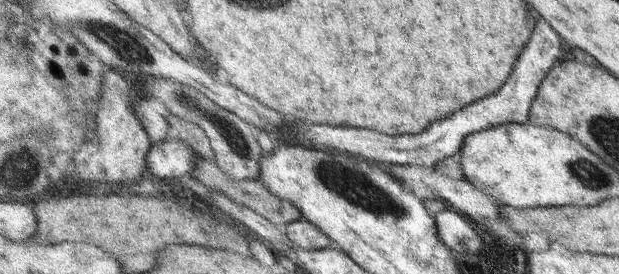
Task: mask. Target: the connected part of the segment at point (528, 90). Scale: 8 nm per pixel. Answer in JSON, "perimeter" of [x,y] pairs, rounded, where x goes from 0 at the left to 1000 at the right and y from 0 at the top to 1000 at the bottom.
{"perimeter":[[[874,77],[868,91],[868,113],[858,131],[855,164],[850,164],[845,182],[845,201],[830,245],[824,288],[800,347],[767,372],[761,391],[735,412],[735,427],[703,442],[703,456],[696,456],[696,471],[688,471],[687,485],[632,500],[632,493],[609,485],[599,471],[574,471],[574,464],[532,464],[532,456],[496,464],[473,434],[475,449],[468,453],[462,474],[456,474],[454,489],[441,493],[447,493],[447,518],[483,522],[502,540],[567,562],[617,602],[706,609],[711,588],[743,558],[756,493],[813,453],[850,453],[855,445],[858,405],[866,398],[864,376],[877,292],[901,230],[908,226],[906,215],[910,215],[910,157],[906,157],[903,128],[890,106],[889,91],[884,91],[884,77]]]}

